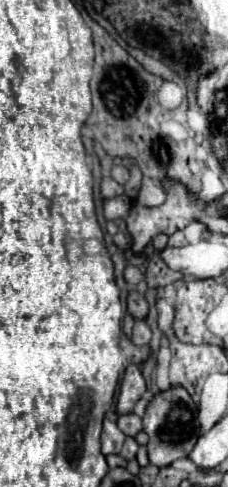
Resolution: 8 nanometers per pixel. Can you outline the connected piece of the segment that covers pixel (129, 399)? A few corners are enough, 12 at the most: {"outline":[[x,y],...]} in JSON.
{"outline":[[129,365],[119,387],[117,413],[133,413],[147,390],[140,367]]}

